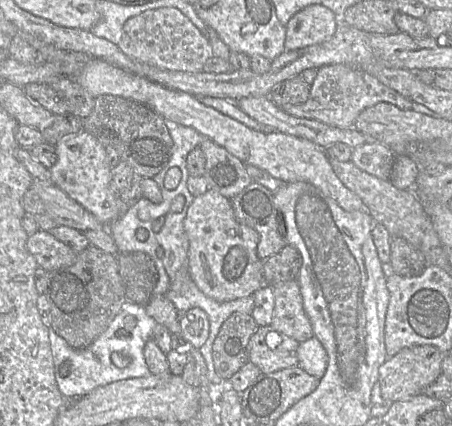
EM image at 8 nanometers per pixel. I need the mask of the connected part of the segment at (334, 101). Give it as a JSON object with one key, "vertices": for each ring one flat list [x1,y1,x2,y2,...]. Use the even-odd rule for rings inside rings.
{"vertices":[[328,64,317,69,305,103,286,105,281,109,292,116,318,120,334,127,351,128,364,109,382,102,393,104,402,110,411,110,412,105,411,100,384,85,365,70,344,64]]}

